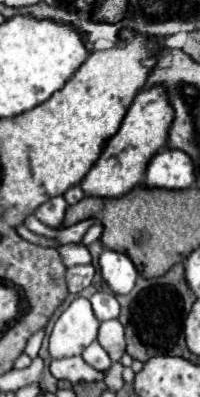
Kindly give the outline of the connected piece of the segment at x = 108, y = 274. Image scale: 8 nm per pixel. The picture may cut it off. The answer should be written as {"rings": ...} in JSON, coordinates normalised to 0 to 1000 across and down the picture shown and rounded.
{"rings":[[[520,627],[520,637],[500,642],[500,673],[510,673],[520,708],[550,718],[570,738],[630,743],[670,728],[690,683],[640,642],[560,627]]]}

